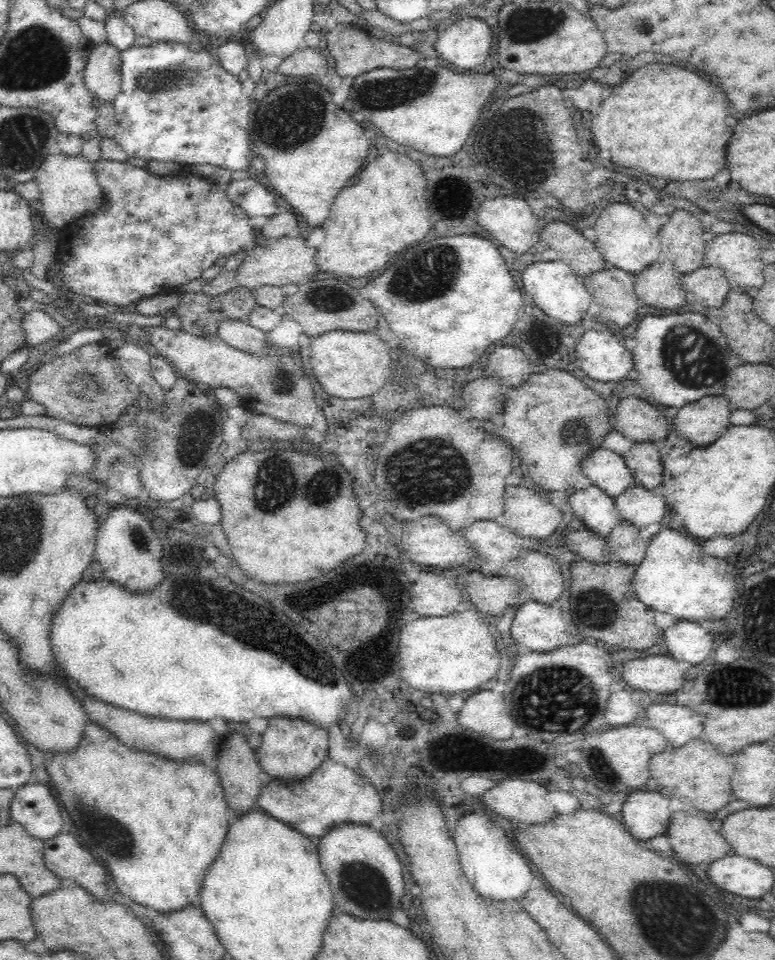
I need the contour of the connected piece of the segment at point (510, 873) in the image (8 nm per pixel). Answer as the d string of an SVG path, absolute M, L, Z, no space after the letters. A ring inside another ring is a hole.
M474 804L470 810L457 820L453 833L453 841L457 846L457 855L463 874L474 887L474 890L486 900L519 900L531 888L530 883L533 878L526 858L522 852L516 850L516 846L512 845L512 841L504 833L504 830L494 827L492 819L481 812L477 805Z

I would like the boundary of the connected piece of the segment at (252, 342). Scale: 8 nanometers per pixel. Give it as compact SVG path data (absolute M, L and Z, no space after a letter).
M231 318L220 320L216 334L224 342L244 352L266 354L266 350L268 350L267 333L246 321Z

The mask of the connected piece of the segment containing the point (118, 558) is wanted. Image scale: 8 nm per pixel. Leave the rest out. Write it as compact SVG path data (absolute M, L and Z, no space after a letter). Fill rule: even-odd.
M133 505L118 506L102 518L96 532L93 560L103 570L103 576L132 593L148 595L164 580L162 544L152 530L151 520L136 512Z

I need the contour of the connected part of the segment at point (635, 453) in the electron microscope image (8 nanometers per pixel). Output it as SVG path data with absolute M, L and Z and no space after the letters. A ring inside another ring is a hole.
M636 442L622 456L635 484L658 492L663 482L663 460L657 442Z

